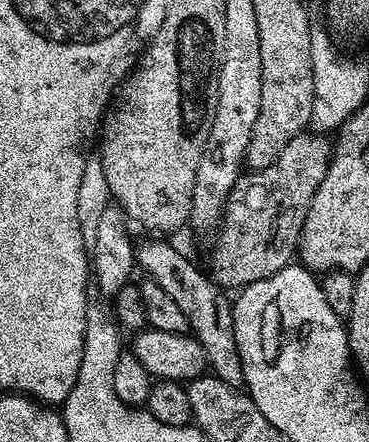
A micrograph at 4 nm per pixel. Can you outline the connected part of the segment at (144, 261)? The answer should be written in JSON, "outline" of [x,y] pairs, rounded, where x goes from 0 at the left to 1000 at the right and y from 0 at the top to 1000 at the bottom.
{"outline":[[[393,534],[393,538],[369,550],[366,557],[366,593],[374,604],[382,602],[396,611],[401,636],[431,643],[431,652],[442,652],[442,661],[453,661],[453,670],[463,670],[463,679],[474,679],[474,688],[485,688],[485,697],[496,704],[496,715],[507,715],[507,733],[518,749],[520,762],[534,767],[537,778],[550,787],[556,814],[564,835],[577,853],[604,860],[604,869],[642,878],[661,867],[659,833],[653,830],[653,808],[648,805],[648,778],[637,778],[637,742],[631,740],[631,695],[623,676],[610,676],[612,658],[577,636],[575,627],[553,609],[542,611],[518,586],[501,575],[488,575],[474,559],[458,550],[458,543],[436,543],[447,548],[423,548],[423,536]]]}

